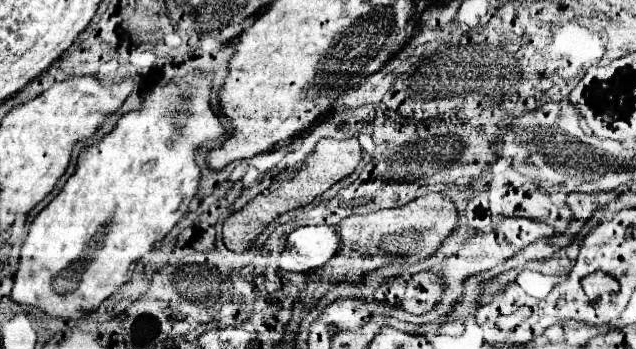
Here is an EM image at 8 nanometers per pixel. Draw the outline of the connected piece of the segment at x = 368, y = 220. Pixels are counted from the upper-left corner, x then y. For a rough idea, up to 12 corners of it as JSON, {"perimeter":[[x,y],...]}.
{"perimeter":[[443,193],[347,217],[319,271],[375,271],[431,257],[457,229]]}

